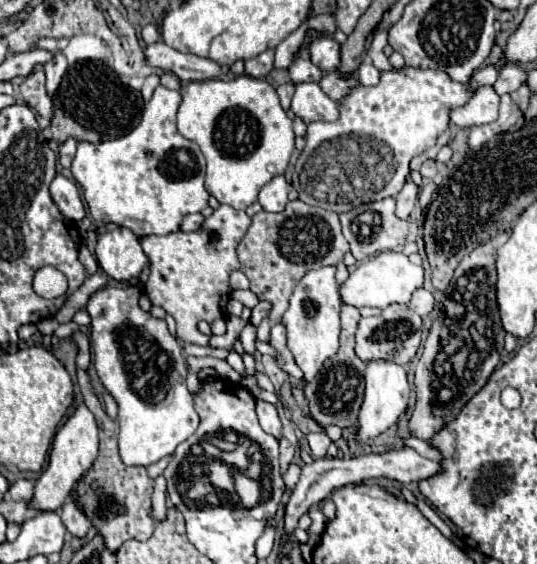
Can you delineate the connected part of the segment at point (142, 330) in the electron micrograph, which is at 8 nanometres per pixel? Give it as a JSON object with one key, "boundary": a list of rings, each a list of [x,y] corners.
{"boundary":[[[107,286],[91,294],[87,302],[95,368],[119,404],[119,456],[127,466],[159,462],[173,454],[199,426],[193,396],[185,384],[187,366],[181,342],[169,334],[165,320],[157,320],[139,308],[139,296],[137,286]]]}

